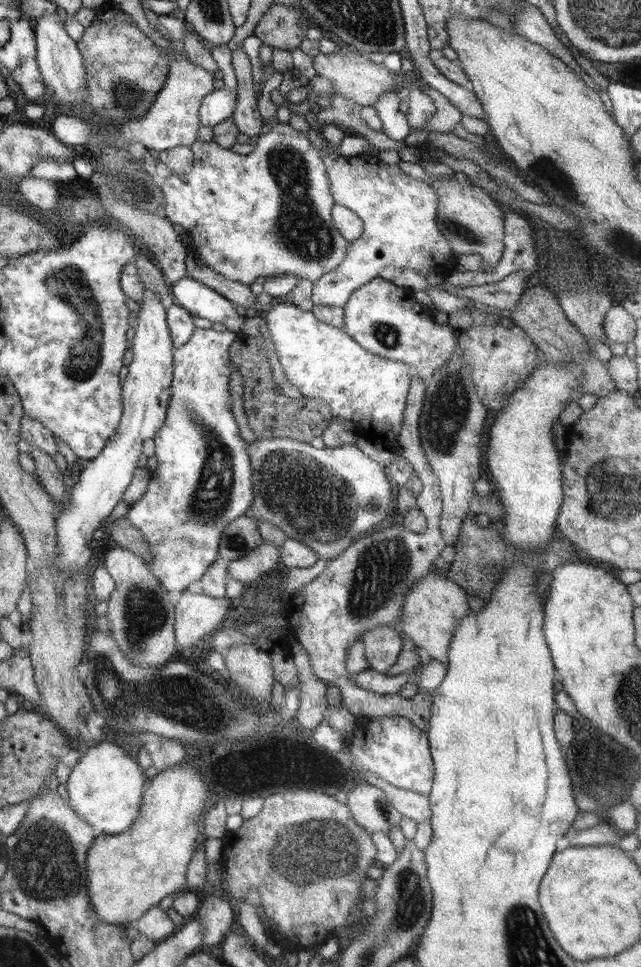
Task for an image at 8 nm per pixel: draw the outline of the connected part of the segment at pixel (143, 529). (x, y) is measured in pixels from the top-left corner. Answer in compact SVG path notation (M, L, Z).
M195 327L193 330L192 336L190 337L190 340L186 343L183 344L180 348L174 349L173 352L173 379L171 382L171 388L170 388L170 399L168 403L168 408L167 408L167 415L165 418L165 423L163 424L163 427L156 433L156 436L153 438L155 445L156 445L156 452L155 452L155 457L158 460L158 465L156 466L155 472L151 473L151 479L150 479L150 486L146 489L146 493L142 498L140 498L140 501L136 502L136 504L132 505L129 507L128 513L125 515L125 518L134 525L135 528L138 528L138 531L140 534L142 534L142 538L150 544L151 551L152 551L152 561L150 563L144 562L144 564L148 564L148 568L150 568L150 574L156 578L156 580L160 581L160 584L169 592L184 592L192 582L200 581L202 579L202 576L207 572L207 569L212 566L216 562L216 560L220 557L218 555L219 547L220 547L220 536L222 536L222 532L224 532L224 528L226 526L230 526L230 522L232 520L236 520L238 518L241 518L241 516L244 516L246 514L246 511L251 508L252 505L252 465L251 465L251 460L250 460L250 453L248 452L247 449L247 444L244 439L242 439L242 436L240 436L240 431L238 430L238 424L236 423L236 418L232 415L231 411L231 395L230 395L230 373L232 372L232 367L231 365L231 360L228 357L228 352L229 352L229 346L236 340L237 333L232 332L231 330L227 330L224 332L219 332L214 329L206 330L205 328L198 328Z

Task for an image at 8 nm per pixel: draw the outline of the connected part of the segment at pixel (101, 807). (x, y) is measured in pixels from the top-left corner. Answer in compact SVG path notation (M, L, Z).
M97 742L78 760L65 784L69 805L90 824L96 836L126 832L141 809L144 777L134 754L115 742Z

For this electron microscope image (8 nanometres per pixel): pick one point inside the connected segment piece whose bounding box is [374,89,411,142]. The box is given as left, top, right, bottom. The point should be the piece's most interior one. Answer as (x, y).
(395, 125)

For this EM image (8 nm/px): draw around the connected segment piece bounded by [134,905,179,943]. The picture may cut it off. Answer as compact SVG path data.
M159 905L149 908L134 922L136 930L156 943L166 940L178 929L178 925L162 910Z

